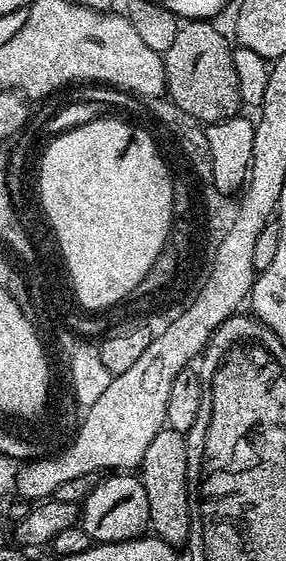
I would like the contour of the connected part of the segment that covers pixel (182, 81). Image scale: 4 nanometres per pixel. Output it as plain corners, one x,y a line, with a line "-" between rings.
185,20
181,24
178,35
174,39
174,44
171,45
170,51
163,53
164,59
164,70
166,71
166,83
168,84
166,90
166,97
169,102
173,105
177,105
179,109
186,115
190,115
196,121
203,123
205,126
212,125
216,121
221,121
222,119
230,119
231,117
237,116
241,112
242,102
240,99
239,85
238,85
238,74
234,67
234,59
232,58
233,46
230,44
228,46
228,41
224,38
224,33
220,29
215,29
213,22
211,20

